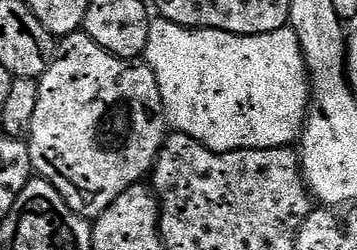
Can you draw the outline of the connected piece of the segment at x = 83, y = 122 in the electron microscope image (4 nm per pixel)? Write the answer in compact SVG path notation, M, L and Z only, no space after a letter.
M83 31L67 34L64 49L68 54L44 69L26 130L32 168L55 187L62 199L84 219L95 219L140 177L153 168L156 154L166 136L166 114L160 101L160 88L152 70L144 63L115 57L110 51L89 41Z

